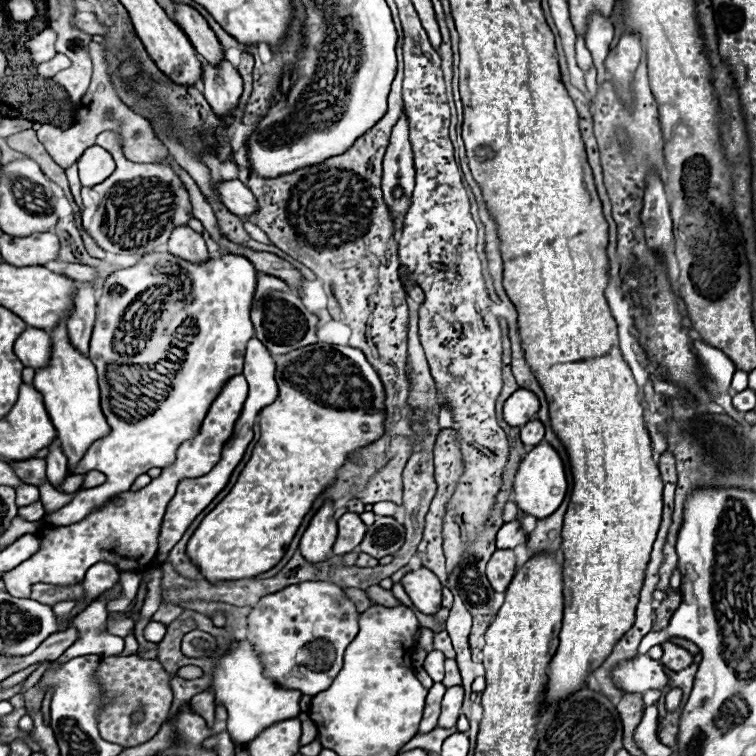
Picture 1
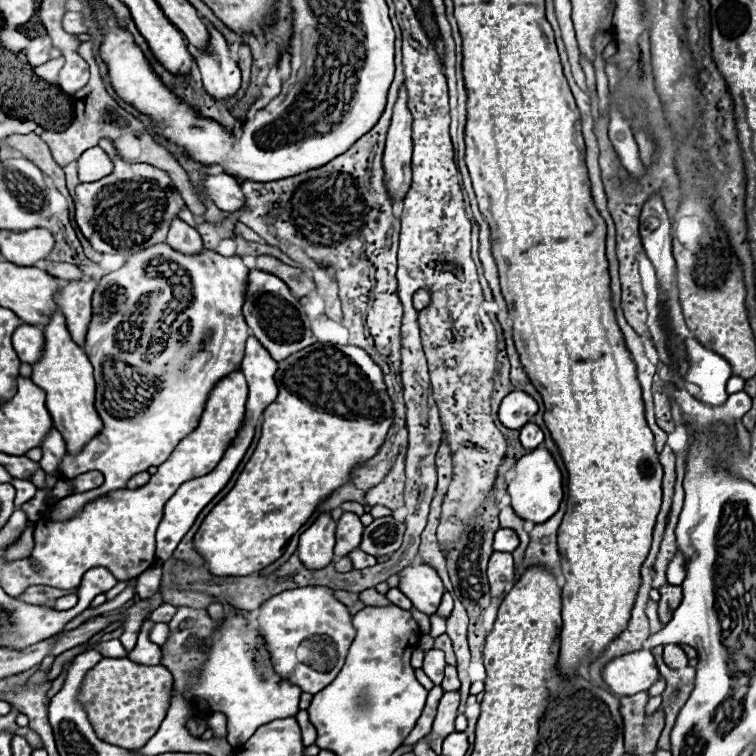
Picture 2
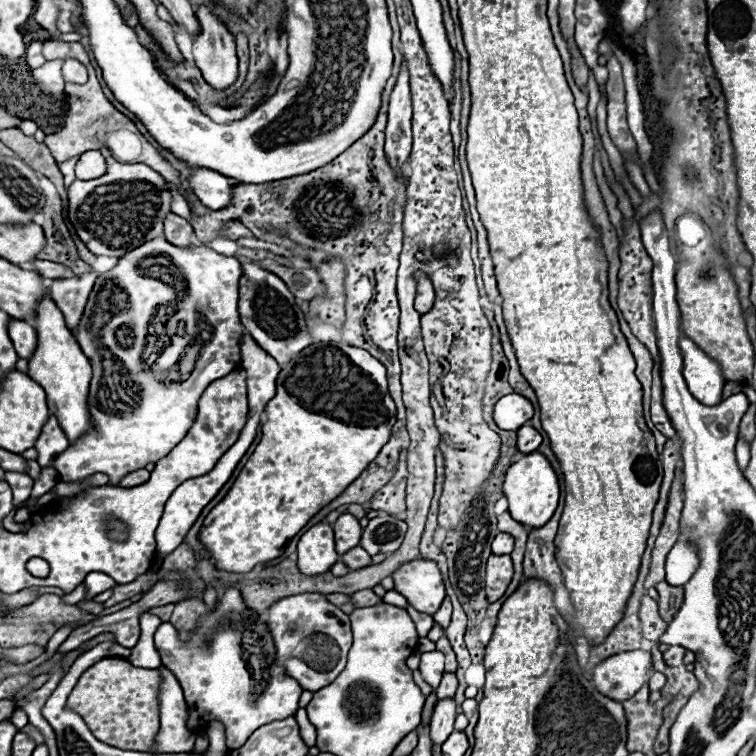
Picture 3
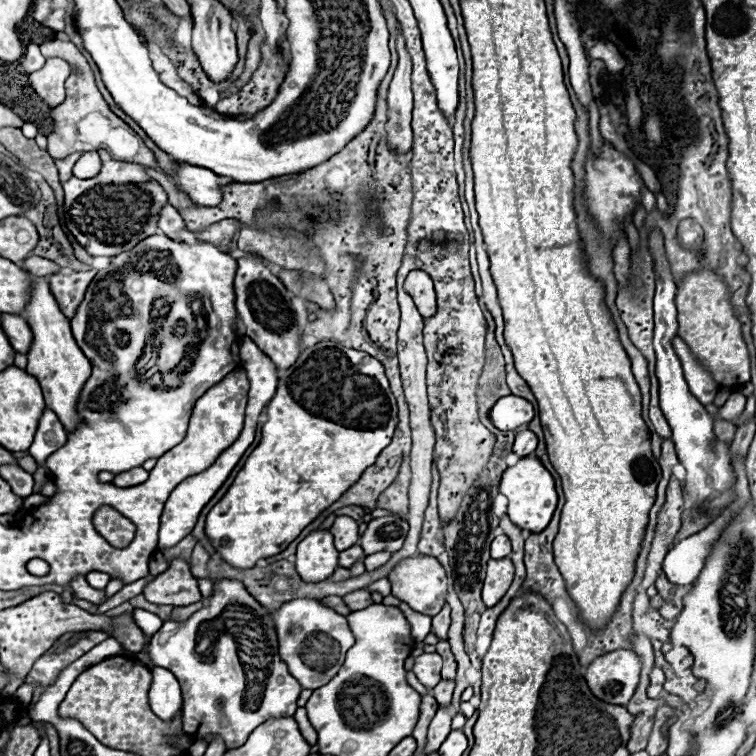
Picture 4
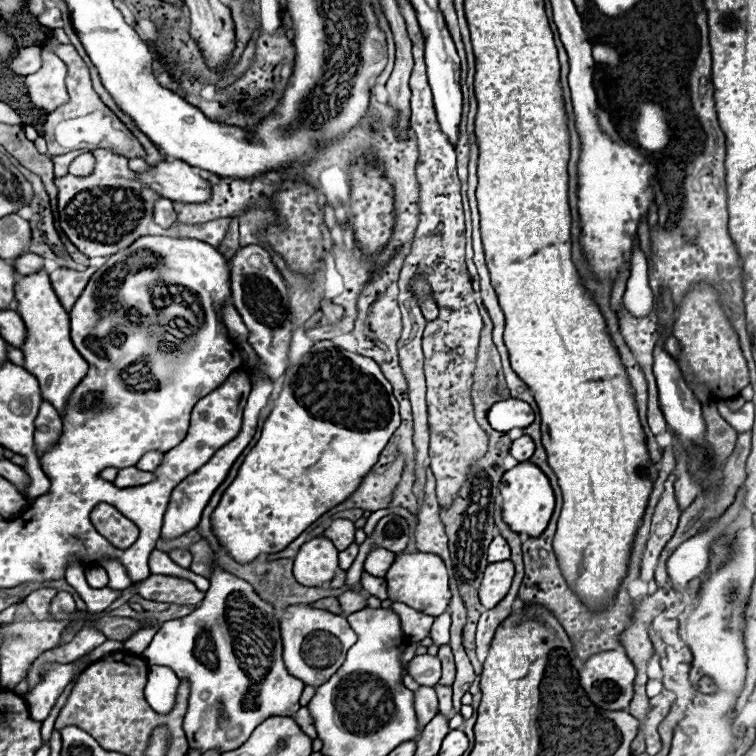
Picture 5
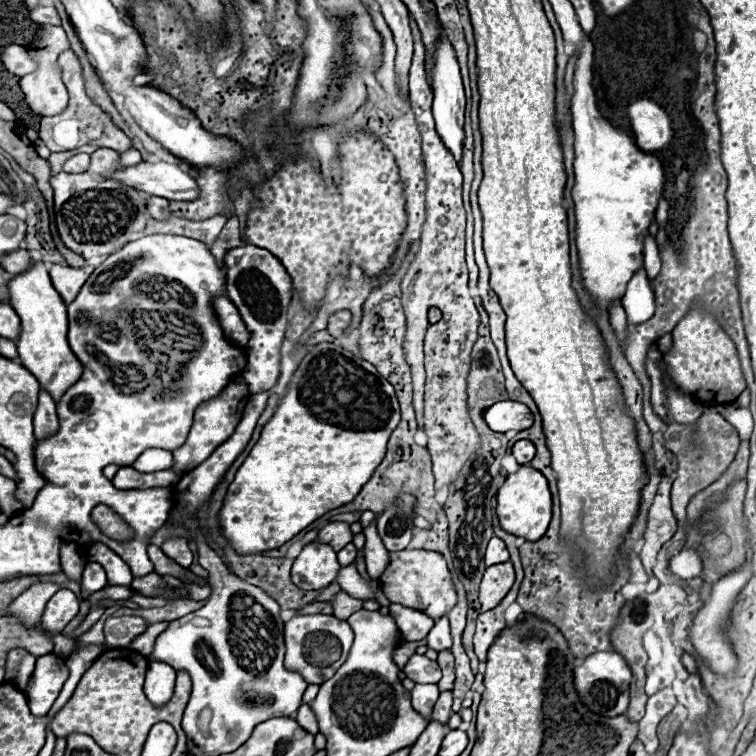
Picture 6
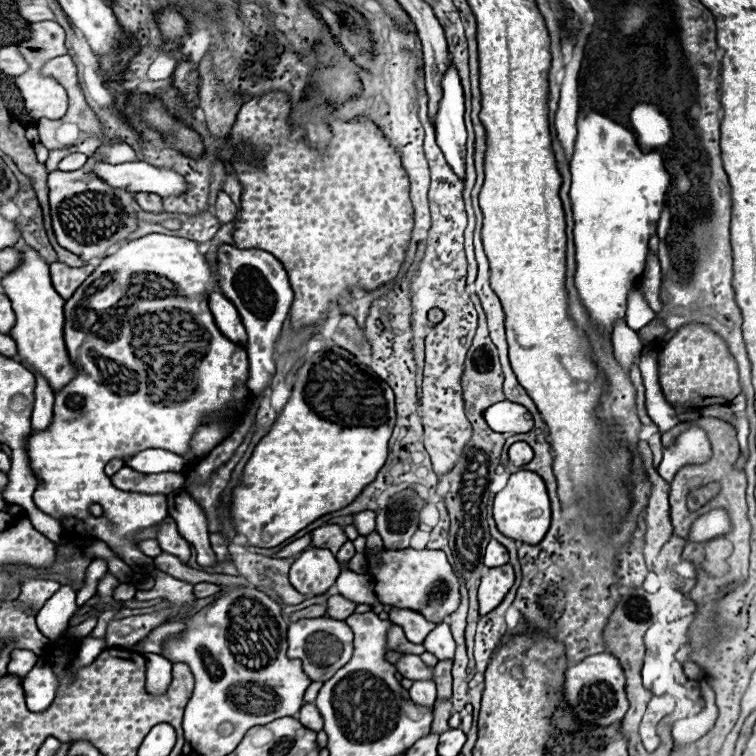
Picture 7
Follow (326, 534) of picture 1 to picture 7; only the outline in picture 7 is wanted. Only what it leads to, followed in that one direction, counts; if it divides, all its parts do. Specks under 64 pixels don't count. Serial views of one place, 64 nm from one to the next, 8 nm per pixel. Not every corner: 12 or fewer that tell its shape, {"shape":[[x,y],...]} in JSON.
{"shape":[[304,550],[290,568],[302,594],[324,594],[340,576],[336,556]]}

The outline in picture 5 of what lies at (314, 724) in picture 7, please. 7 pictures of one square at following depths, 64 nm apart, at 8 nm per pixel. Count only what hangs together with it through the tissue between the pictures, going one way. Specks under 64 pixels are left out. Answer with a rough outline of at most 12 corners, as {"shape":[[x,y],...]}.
{"shape":[[306,706],[296,714],[300,728],[314,740],[316,728]]}

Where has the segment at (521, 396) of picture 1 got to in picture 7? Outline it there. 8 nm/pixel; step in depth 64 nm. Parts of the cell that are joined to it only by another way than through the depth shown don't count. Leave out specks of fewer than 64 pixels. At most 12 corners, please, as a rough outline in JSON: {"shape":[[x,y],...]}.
{"shape":[[492,404],[484,416],[500,434],[526,434],[534,420],[524,406]]}

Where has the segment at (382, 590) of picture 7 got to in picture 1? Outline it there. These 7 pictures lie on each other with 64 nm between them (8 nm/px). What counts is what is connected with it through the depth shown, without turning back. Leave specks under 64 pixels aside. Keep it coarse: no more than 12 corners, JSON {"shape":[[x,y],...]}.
{"shape":[[424,566],[400,582],[416,610],[440,610],[442,584]]}

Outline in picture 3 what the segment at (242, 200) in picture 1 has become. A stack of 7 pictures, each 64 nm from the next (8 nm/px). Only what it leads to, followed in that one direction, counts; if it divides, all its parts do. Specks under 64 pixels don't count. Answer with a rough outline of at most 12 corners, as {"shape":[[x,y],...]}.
{"shape":[[192,168],[188,186],[212,210],[232,200],[232,182]]}

